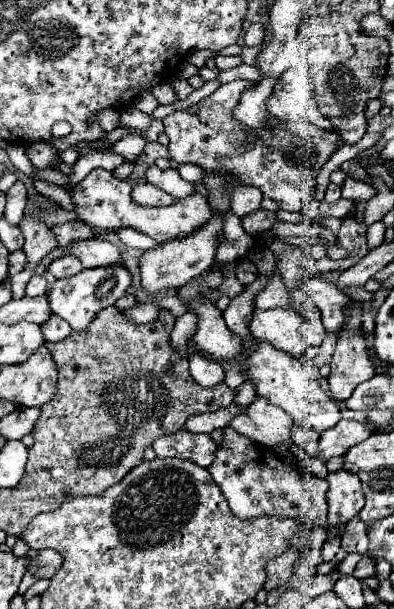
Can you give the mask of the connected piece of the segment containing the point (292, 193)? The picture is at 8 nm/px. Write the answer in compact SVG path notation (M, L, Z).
M251 81L225 83L213 95L209 95L209 99L199 103L201 107L199 107L197 115L191 115L187 111L175 111L173 115L165 117L163 125L165 125L165 133L169 135L169 157L177 163L195 163L207 171L223 171L225 175L227 173L235 175L239 179L239 183L259 187L263 197L273 199L275 203L279 203L281 209L299 211L311 199L315 199L315 179L321 173L323 165L329 161L329 157L337 151L339 135L329 129L297 125L297 123L289 123L283 119L277 119L279 125L259 127L251 133L243 123L239 123L233 117L233 111L239 105L241 93L251 85L253 85Z

